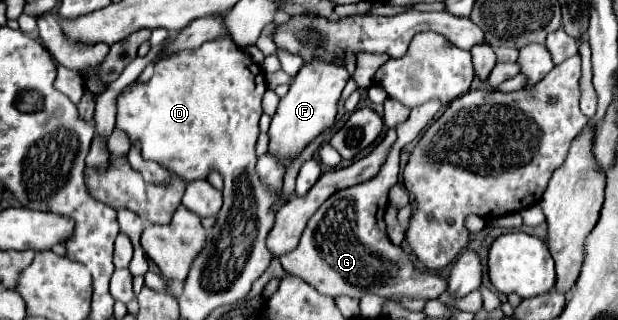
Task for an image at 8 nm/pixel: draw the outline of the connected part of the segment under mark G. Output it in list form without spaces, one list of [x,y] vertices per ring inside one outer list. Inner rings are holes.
[[[427,101],[411,109],[409,117],[395,127],[397,141],[391,147],[385,165],[381,165],[381,171],[371,181],[337,191],[317,209],[303,231],[299,247],[279,257],[285,273],[301,277],[319,293],[331,297],[363,297],[373,293],[385,299],[409,297],[429,301],[439,299],[439,295],[447,291],[447,281],[439,275],[419,273],[413,269],[413,263],[407,259],[405,251],[389,241],[383,221],[387,209],[387,191],[399,179],[399,151],[421,133],[421,129],[435,117],[439,109],[439,101]]]

